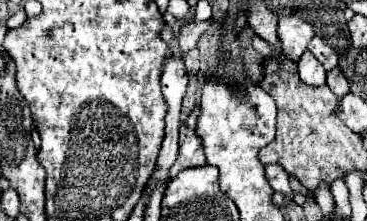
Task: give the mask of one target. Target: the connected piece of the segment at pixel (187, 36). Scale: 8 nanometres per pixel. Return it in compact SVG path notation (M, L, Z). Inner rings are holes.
M185 22L181 28L179 28L179 34L177 34L177 40L179 40L179 50L185 55L189 50L193 50L201 38L201 34L211 26L213 22L201 22L201 24L195 24L195 22Z

